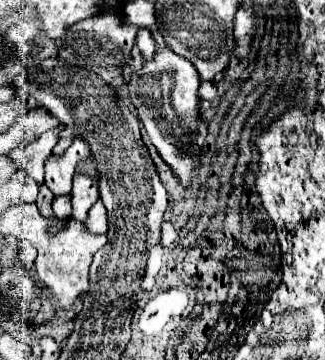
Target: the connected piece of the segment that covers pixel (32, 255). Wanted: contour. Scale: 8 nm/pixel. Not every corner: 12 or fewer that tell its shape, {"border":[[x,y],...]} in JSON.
{"border":[[30,243],[21,244],[19,260],[30,269],[37,250]]}

